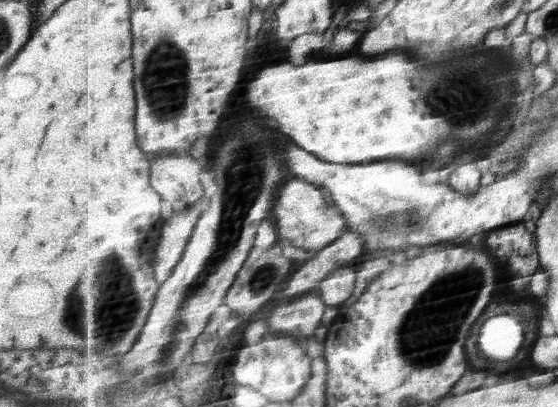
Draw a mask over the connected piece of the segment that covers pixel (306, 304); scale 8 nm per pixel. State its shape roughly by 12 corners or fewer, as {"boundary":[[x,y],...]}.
{"boundary":[[315,295],[275,309],[269,332],[312,339],[325,306]]}

